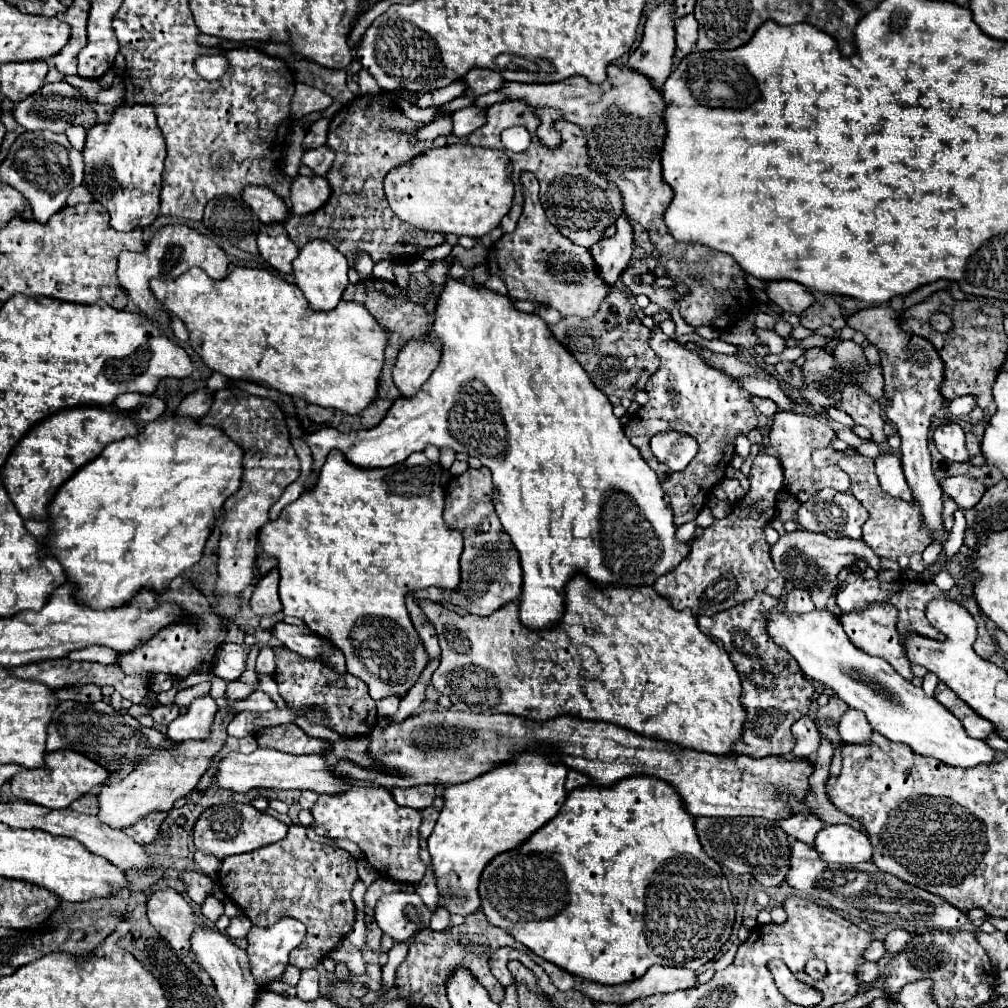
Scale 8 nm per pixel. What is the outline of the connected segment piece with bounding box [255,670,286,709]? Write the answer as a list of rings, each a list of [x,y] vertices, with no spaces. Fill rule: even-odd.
[[[255,670],[260,684],[258,689],[268,694],[276,703],[278,709],[286,707],[284,699],[278,692],[278,686],[272,674],[260,674]]]

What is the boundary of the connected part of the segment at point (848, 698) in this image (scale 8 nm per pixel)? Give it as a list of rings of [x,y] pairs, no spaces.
[[[773,608],[773,610],[765,610],[765,618],[767,618],[767,634],[777,644],[777,648],[785,650],[799,664],[799,670],[807,678],[833,688],[849,708],[857,708],[857,710],[865,712],[873,730],[881,732],[885,738],[907,744],[915,754],[941,760],[949,766],[993,764],[997,752],[991,746],[987,746],[987,742],[967,736],[961,722],[945,706],[935,702],[935,698],[925,696],[923,688],[915,688],[911,682],[903,680],[895,670],[891,670],[889,662],[885,662],[883,658],[863,654],[863,650],[851,646],[851,640],[847,638],[847,634],[843,634],[843,626],[837,622],[837,618],[829,610],[813,610],[807,614],[789,614],[787,610],[779,612]]]

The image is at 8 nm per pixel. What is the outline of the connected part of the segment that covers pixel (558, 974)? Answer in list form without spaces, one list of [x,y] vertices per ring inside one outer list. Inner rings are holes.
[[[547,960],[543,962],[543,970],[549,974],[551,982],[553,982],[553,984],[555,984],[559,990],[571,990],[571,988],[573,988],[575,978],[573,978],[573,976],[569,976],[565,970],[559,970],[557,966],[549,964]]]

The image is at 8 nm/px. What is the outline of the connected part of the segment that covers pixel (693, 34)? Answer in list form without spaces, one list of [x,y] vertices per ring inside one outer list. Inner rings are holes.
[[[693,14],[675,18],[675,34],[677,34],[677,50],[675,56],[677,60],[683,60],[695,46],[697,42],[697,20]]]

